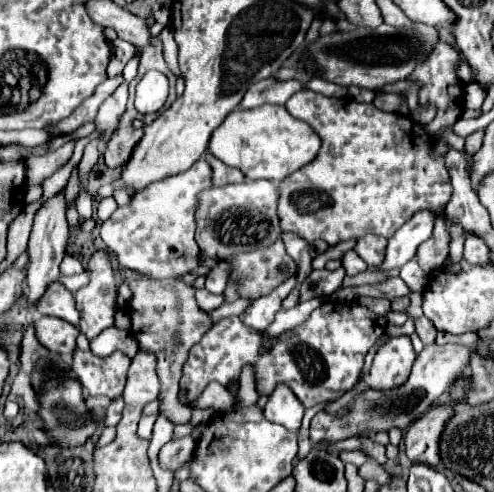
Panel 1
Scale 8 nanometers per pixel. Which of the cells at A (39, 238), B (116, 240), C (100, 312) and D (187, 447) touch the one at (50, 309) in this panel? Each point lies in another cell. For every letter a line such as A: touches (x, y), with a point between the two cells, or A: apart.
A: touches (44, 292)
B: apart
C: touches (77, 309)
D: apart

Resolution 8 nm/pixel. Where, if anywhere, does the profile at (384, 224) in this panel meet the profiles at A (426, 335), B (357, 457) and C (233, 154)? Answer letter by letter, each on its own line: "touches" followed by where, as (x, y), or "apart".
A: apart
B: apart
C: touches (313, 130)

